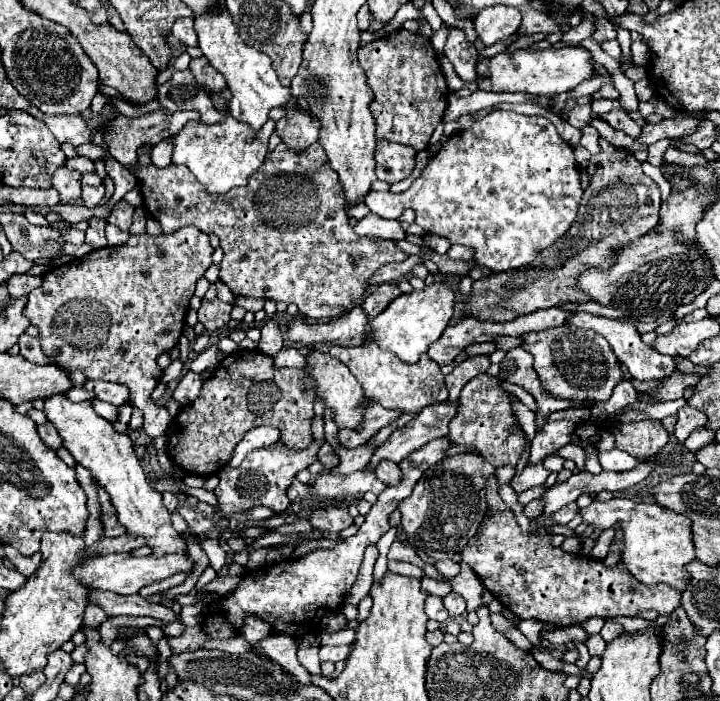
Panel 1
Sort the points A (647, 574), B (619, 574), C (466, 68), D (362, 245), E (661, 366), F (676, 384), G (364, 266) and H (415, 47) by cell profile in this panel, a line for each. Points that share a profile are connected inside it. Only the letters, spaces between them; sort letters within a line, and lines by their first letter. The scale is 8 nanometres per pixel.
A
B
C
D G
E
F
H

